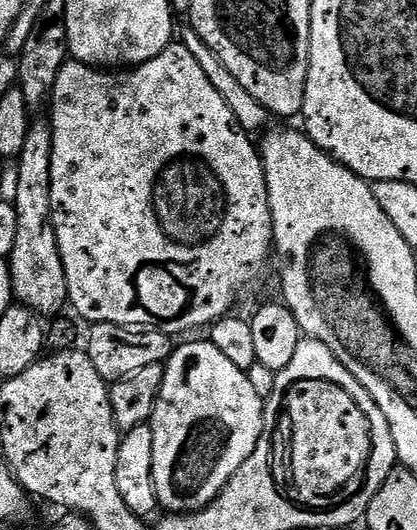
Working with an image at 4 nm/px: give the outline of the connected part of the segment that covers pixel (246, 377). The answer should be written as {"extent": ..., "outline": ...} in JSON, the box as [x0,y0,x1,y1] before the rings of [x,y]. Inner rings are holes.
{"extent":[150,341,266,513],"outline":[[[211,341],[204,343],[184,343],[175,348],[171,357],[168,358],[164,368],[164,380],[160,395],[156,398],[156,408],[150,420],[150,426],[154,433],[154,489],[160,502],[160,507],[168,513],[187,513],[190,511],[200,511],[208,507],[219,497],[224,487],[242,469],[242,465],[251,455],[256,454],[256,446],[264,432],[264,409],[266,406],[265,396],[258,393],[258,389],[253,385],[249,372],[238,369],[238,365],[233,365],[228,358],[218,349],[214,349]]]}

